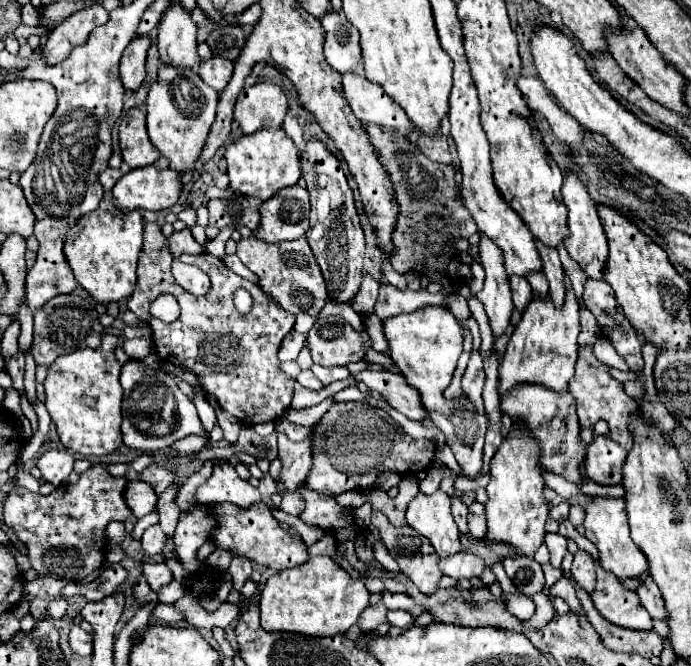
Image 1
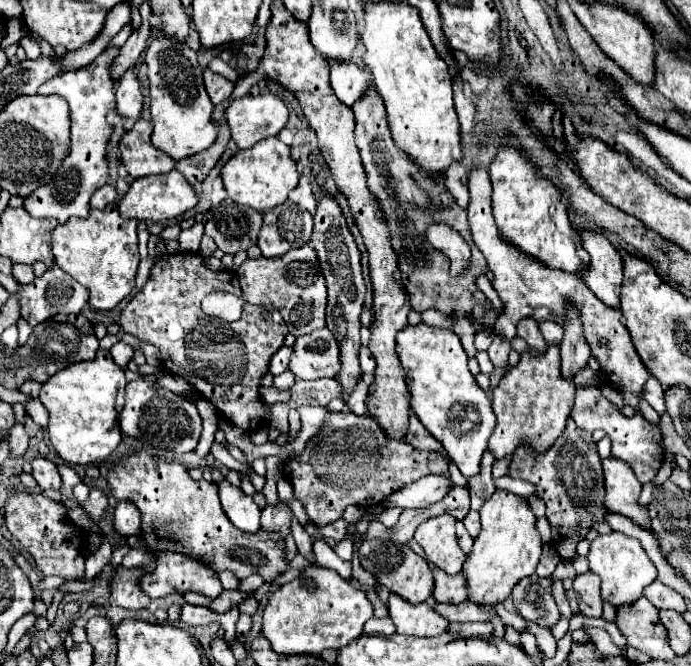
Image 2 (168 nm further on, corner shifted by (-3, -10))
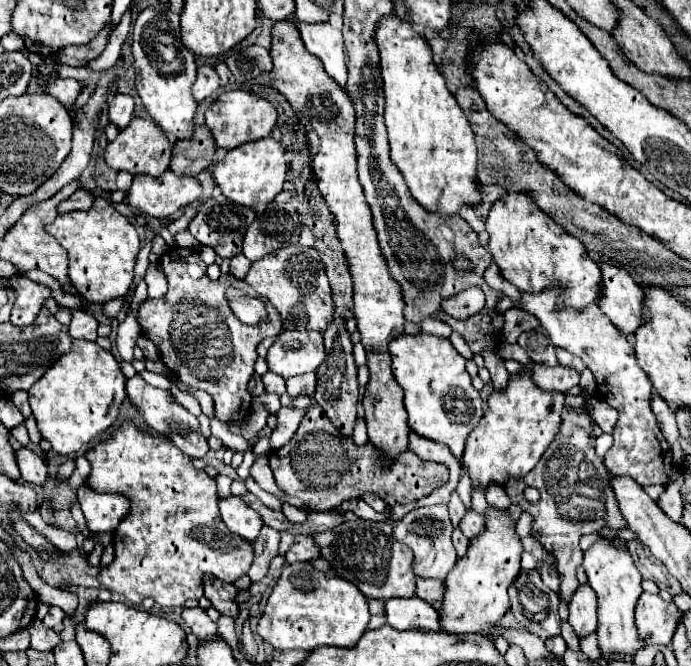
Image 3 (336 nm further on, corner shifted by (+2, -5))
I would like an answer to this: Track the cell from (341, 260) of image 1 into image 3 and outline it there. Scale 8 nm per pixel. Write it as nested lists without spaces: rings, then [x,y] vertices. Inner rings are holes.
[[[330,324],[324,332],[324,346],[326,346],[326,360],[316,370],[316,392],[314,400],[322,406],[330,422],[340,430],[342,436],[350,438],[352,430],[356,426],[356,404],[358,404],[358,382],[356,382],[356,364],[352,358],[352,342],[350,334],[344,326],[336,328],[336,324]]]

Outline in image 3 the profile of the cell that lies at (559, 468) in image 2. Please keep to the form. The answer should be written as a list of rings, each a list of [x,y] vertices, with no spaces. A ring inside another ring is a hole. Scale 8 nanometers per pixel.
[[[566,410],[562,416],[560,432],[540,458],[538,466],[522,480],[508,480],[506,484],[506,494],[510,496],[512,504],[522,506],[522,510],[534,518],[532,536],[554,556],[560,576],[558,596],[566,604],[574,590],[580,586],[576,580],[576,570],[582,564],[580,536],[600,532],[604,526],[614,530],[626,528],[626,520],[618,510],[618,502],[610,486],[610,472],[606,470],[602,458],[596,456],[594,440],[596,436],[592,432],[592,418],[588,414]],[[526,486],[534,486],[542,492],[538,504],[524,500],[522,492]]]

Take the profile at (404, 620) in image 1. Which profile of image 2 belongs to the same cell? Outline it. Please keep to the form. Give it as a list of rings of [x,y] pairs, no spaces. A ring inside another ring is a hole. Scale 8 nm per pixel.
[[[389,595],[389,617],[393,619],[397,633],[415,637],[435,637],[447,631],[449,621],[433,611],[429,603],[411,605],[399,595]]]

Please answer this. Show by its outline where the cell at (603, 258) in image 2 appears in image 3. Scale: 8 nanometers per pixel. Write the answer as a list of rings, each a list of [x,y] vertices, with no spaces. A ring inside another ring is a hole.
[[[600,264],[602,268],[602,292],[598,306],[610,318],[610,322],[630,336],[642,326],[644,292],[622,268]]]

